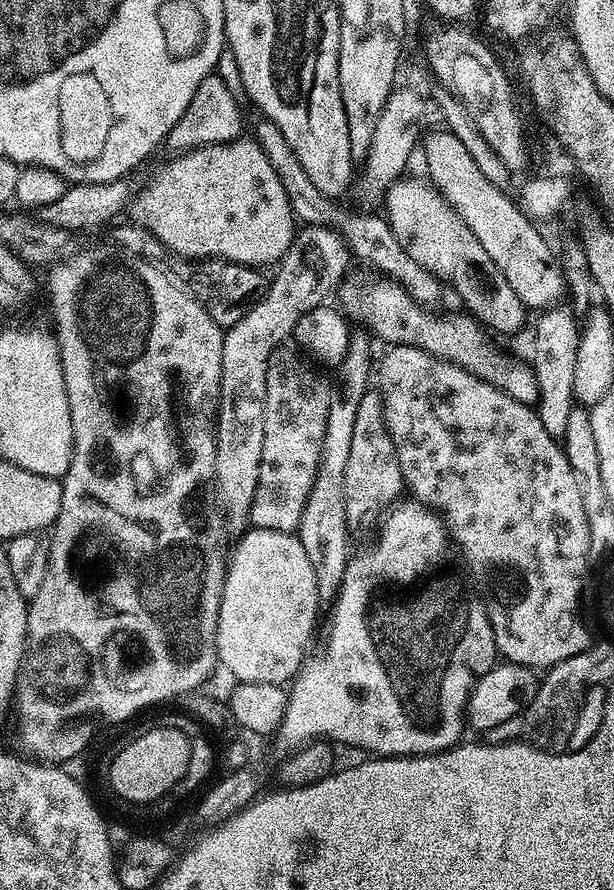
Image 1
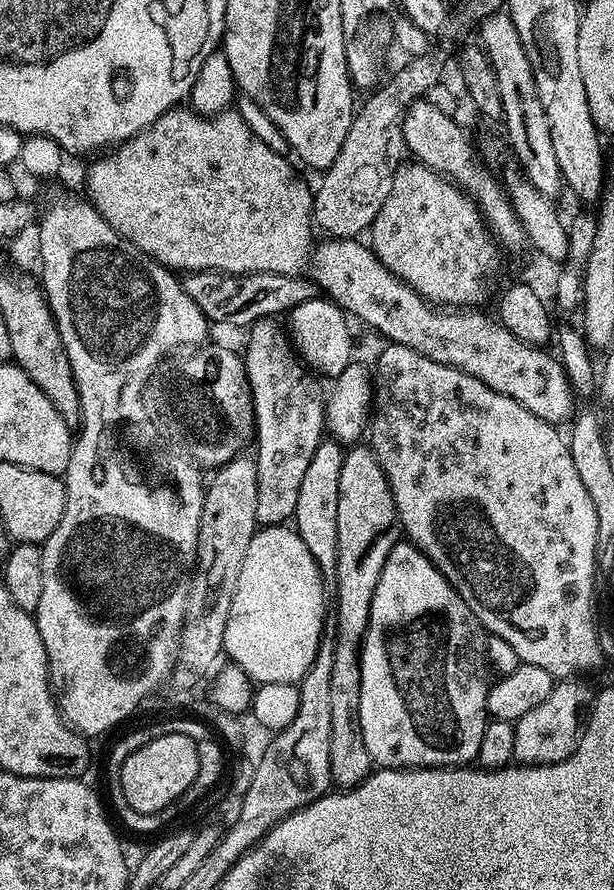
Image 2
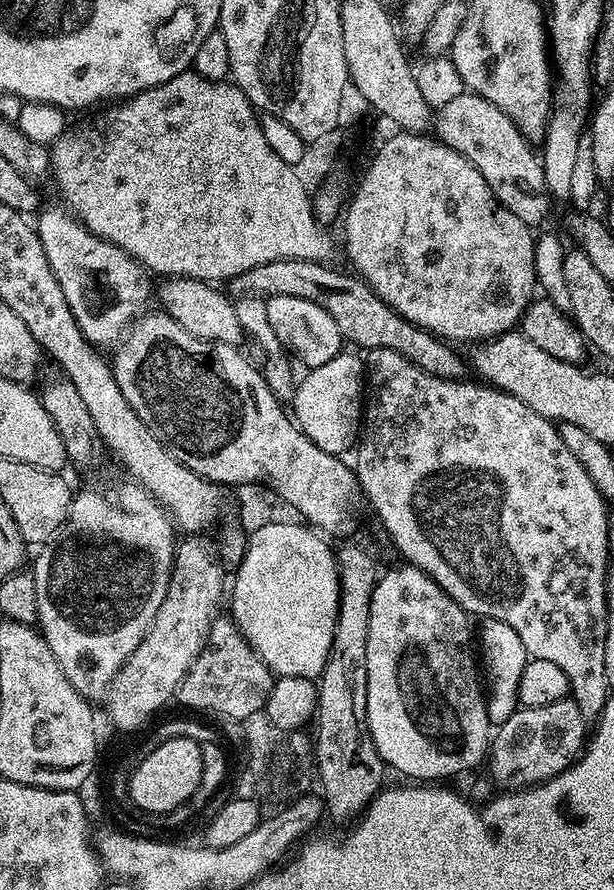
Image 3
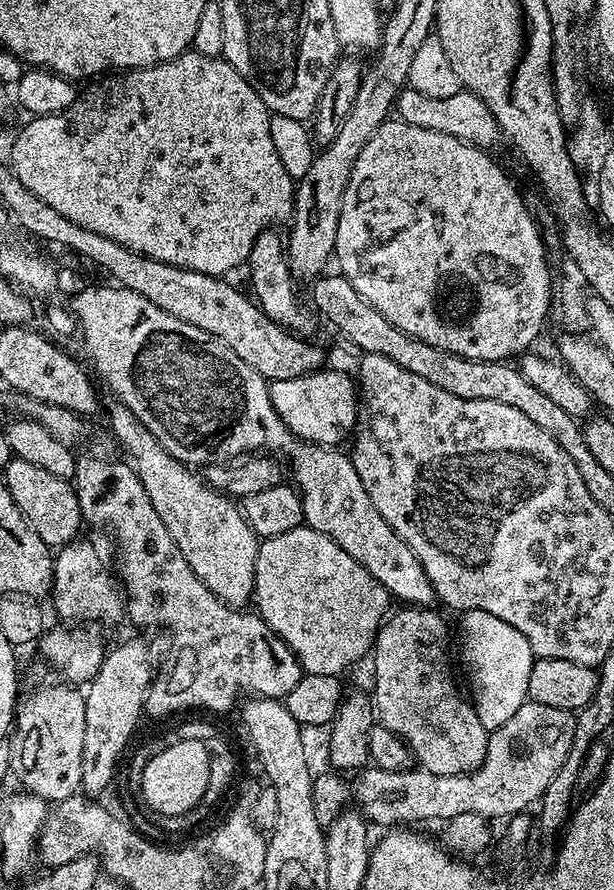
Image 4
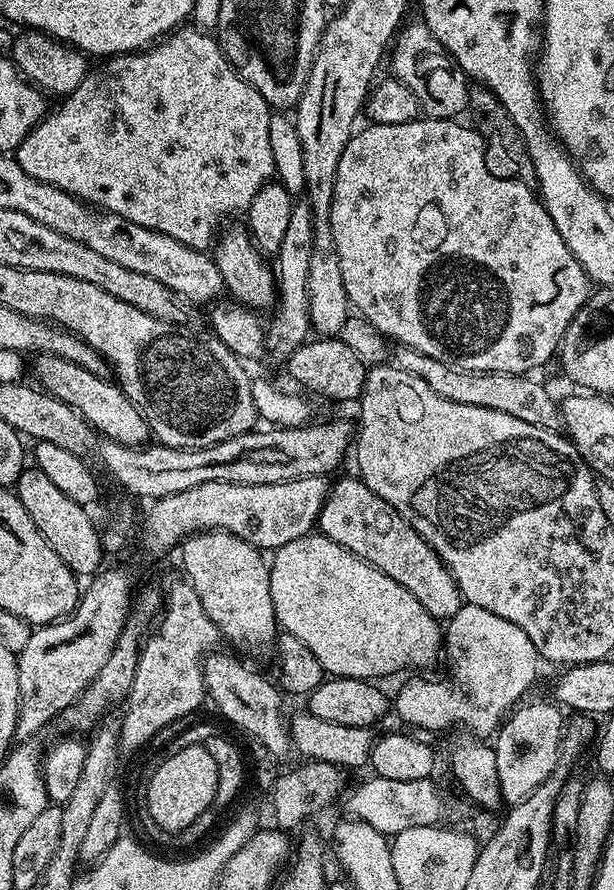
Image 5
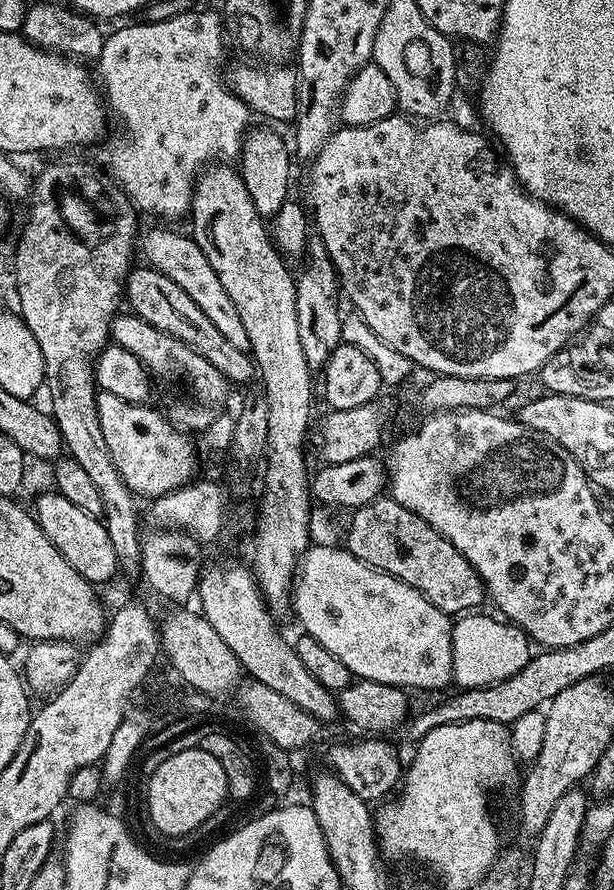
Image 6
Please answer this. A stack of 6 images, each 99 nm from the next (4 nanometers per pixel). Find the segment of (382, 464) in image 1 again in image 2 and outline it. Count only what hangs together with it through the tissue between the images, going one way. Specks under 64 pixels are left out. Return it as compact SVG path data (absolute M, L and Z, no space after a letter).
M360 442L355 446L349 447L344 453L344 461L342 462L341 478L338 480L338 512L337 512L337 566L334 584L336 584L336 615L334 621L336 623L336 645L334 646L334 664L330 675L330 774L332 775L332 784L339 786L341 789L352 788L355 784L361 784L364 779L371 776L374 771L374 765L370 758L370 750L366 750L366 742L362 738L362 730L360 729L360 646L364 642L364 635L368 629L368 619L370 618L370 602L374 598L374 590L378 586L378 578L382 578L382 566L386 566L386 558L390 554L394 543L393 537L388 535L392 532L392 527L397 527L396 519L396 503L392 497L390 490L390 482L386 478L386 474L382 470L382 466L378 462L378 458L371 450L367 443Z

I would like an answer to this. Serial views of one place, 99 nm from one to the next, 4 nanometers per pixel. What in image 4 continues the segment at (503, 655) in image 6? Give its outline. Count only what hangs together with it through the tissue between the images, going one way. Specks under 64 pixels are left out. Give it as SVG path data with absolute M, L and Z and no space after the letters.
M468 611L460 620L460 654L472 690L470 699L483 728L496 731L527 703L530 674L536 657L525 636L494 614Z

